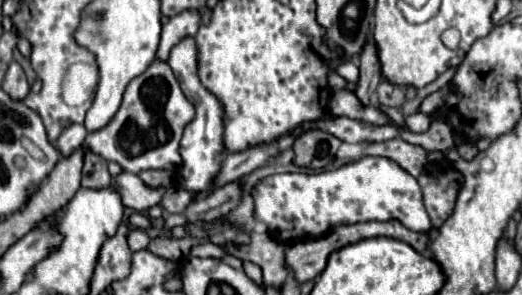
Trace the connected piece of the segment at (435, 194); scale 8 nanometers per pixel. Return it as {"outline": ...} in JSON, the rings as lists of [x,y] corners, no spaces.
{"outline":[[[441,158],[437,162],[429,162],[419,174],[417,182],[421,186],[433,230],[439,230],[441,224],[453,214],[463,176],[461,172],[457,172],[457,168],[453,168],[453,162]]]}

